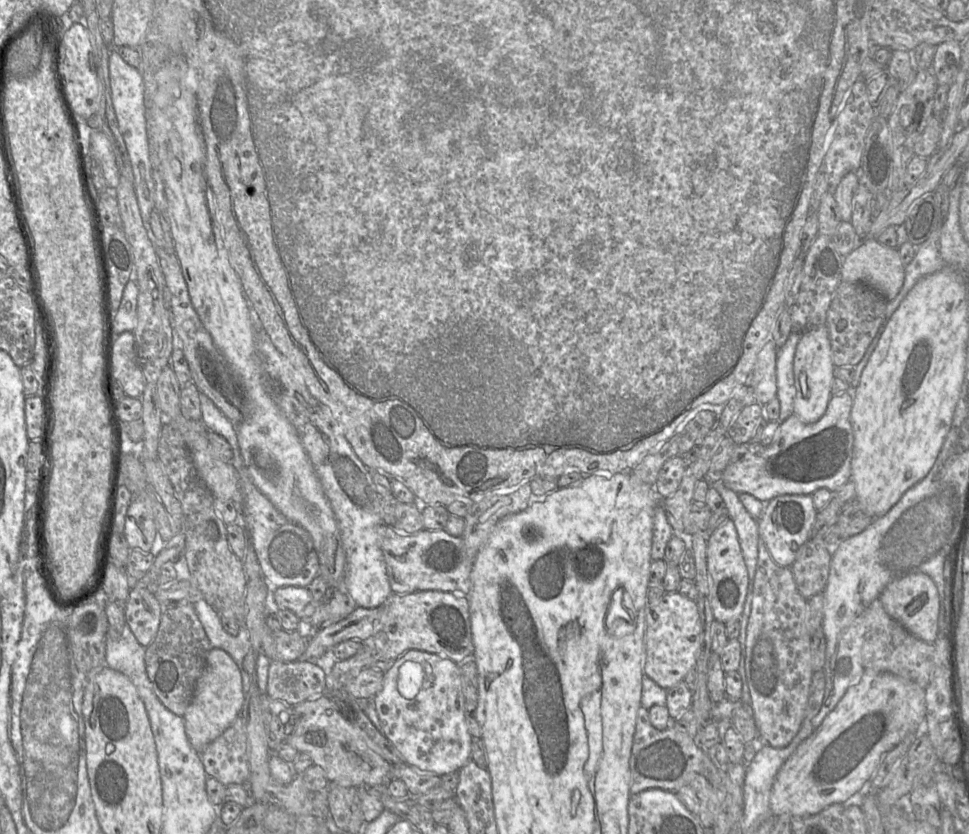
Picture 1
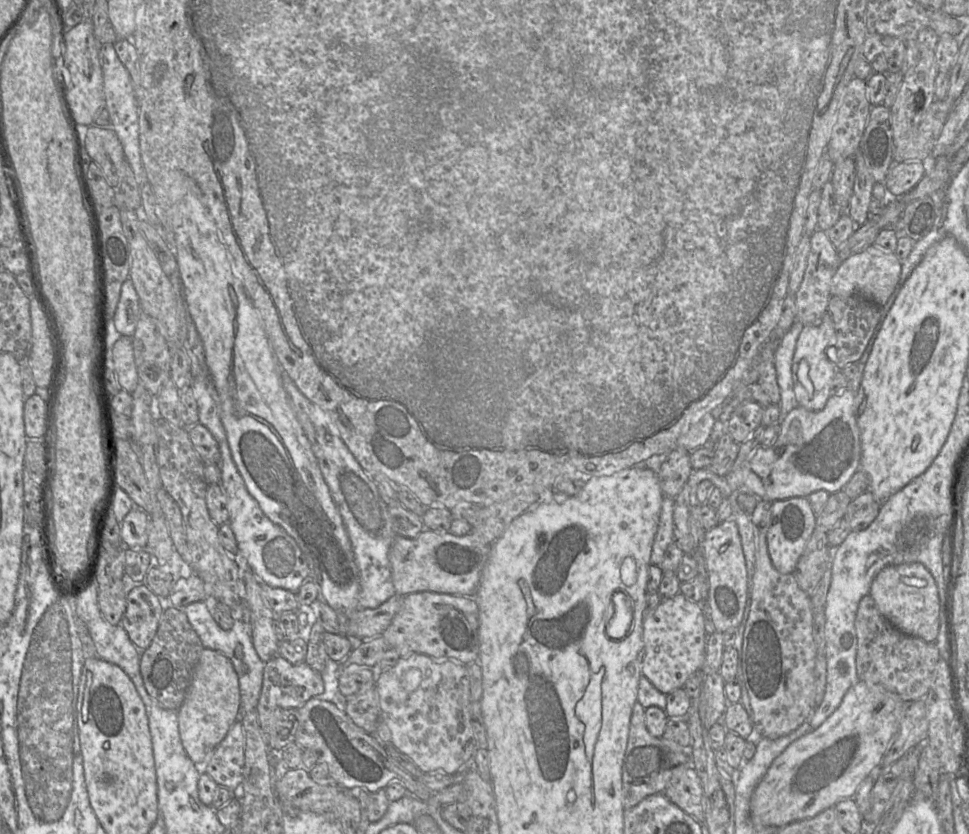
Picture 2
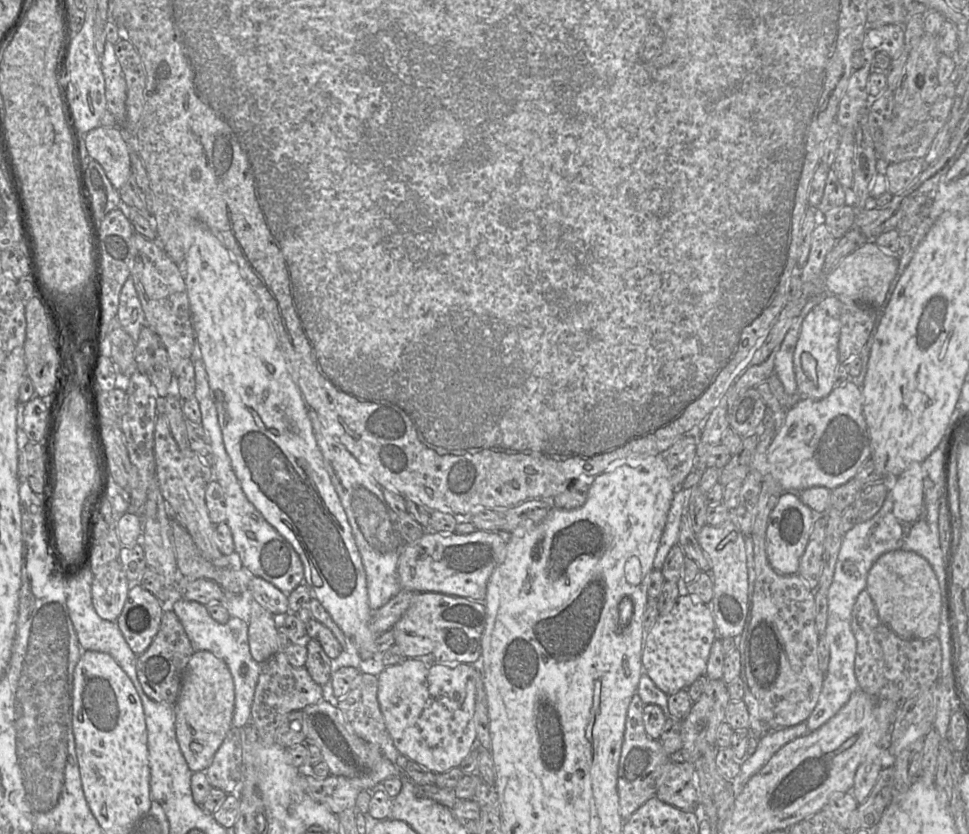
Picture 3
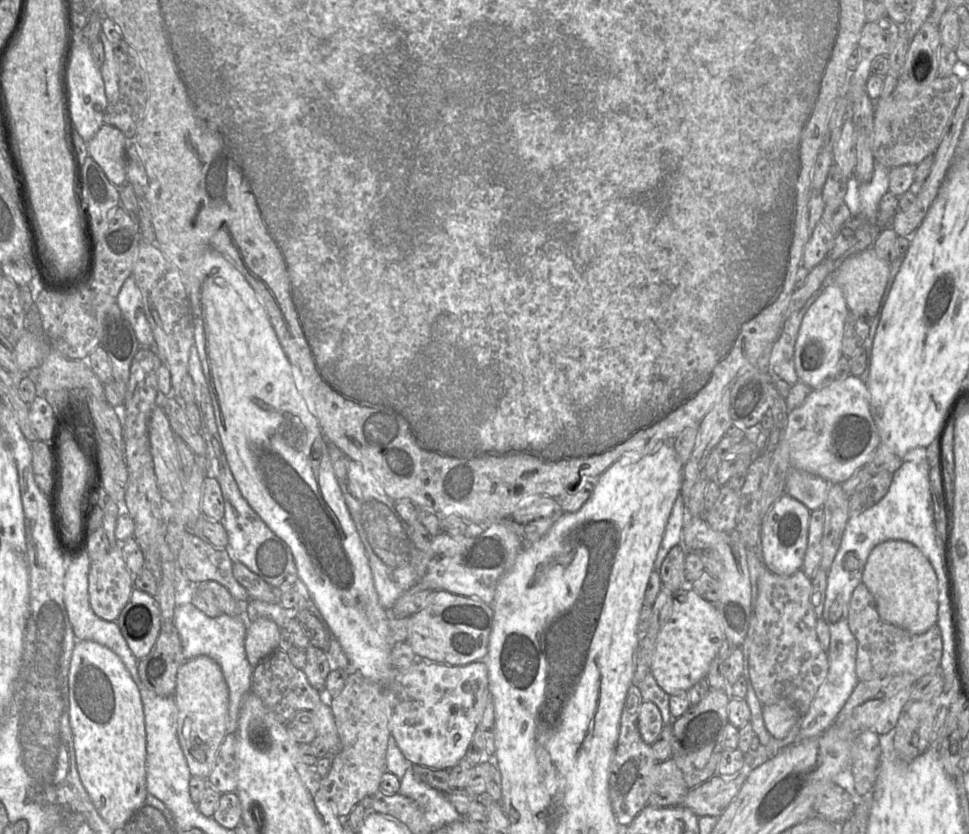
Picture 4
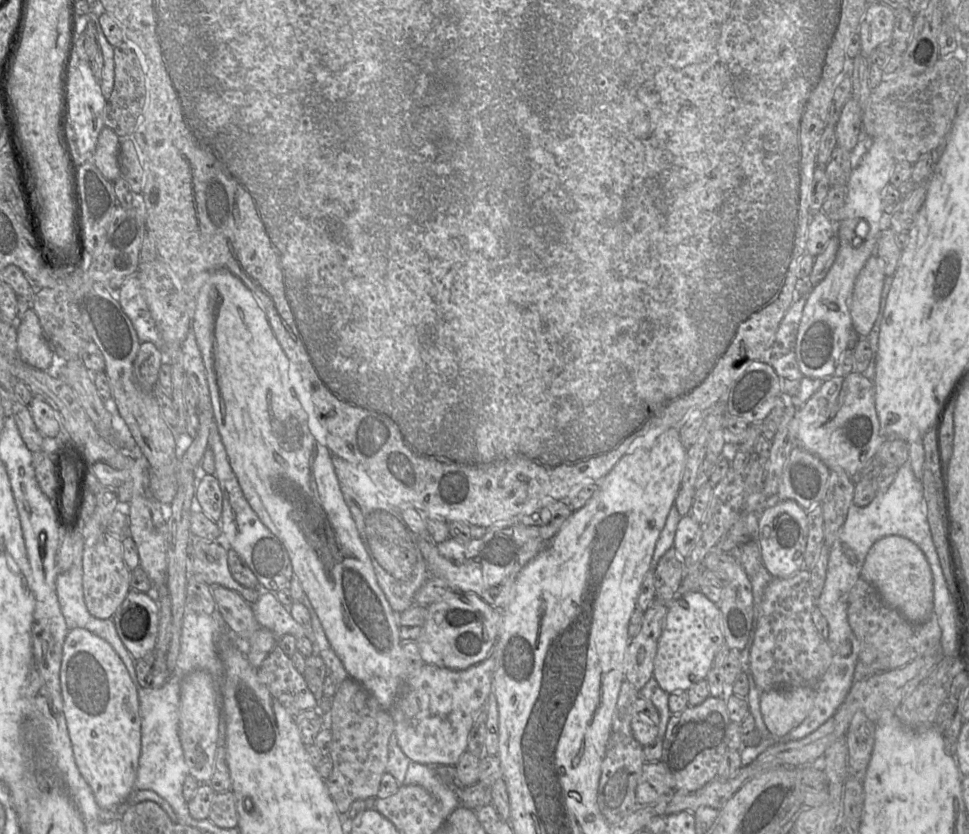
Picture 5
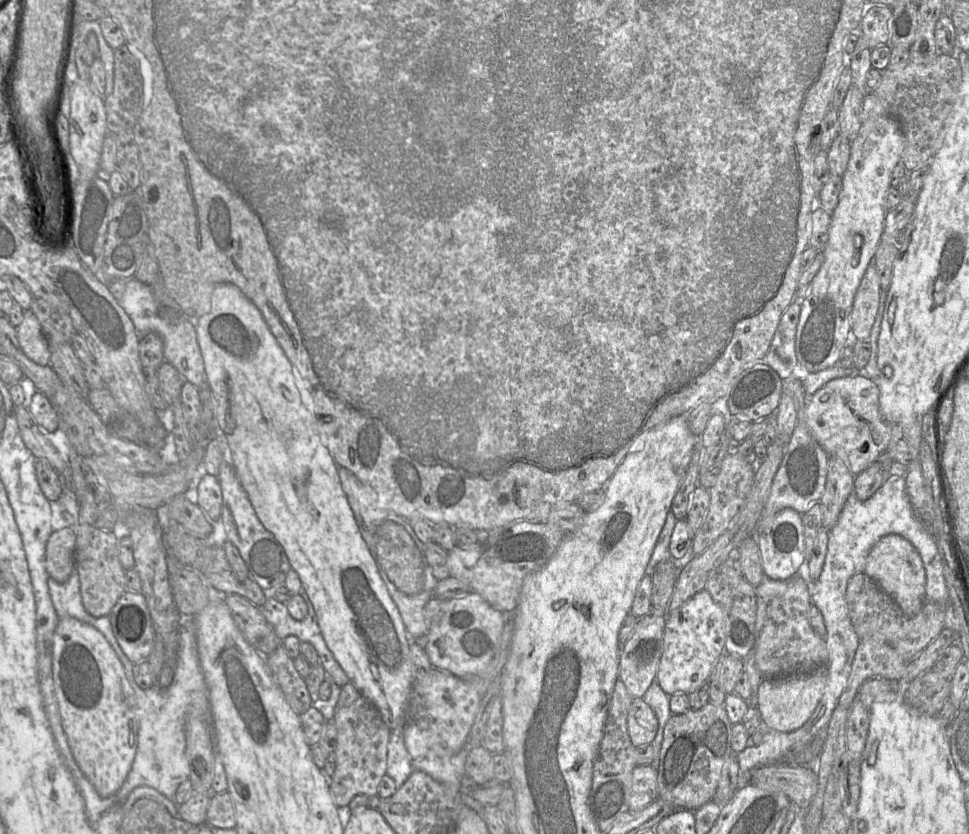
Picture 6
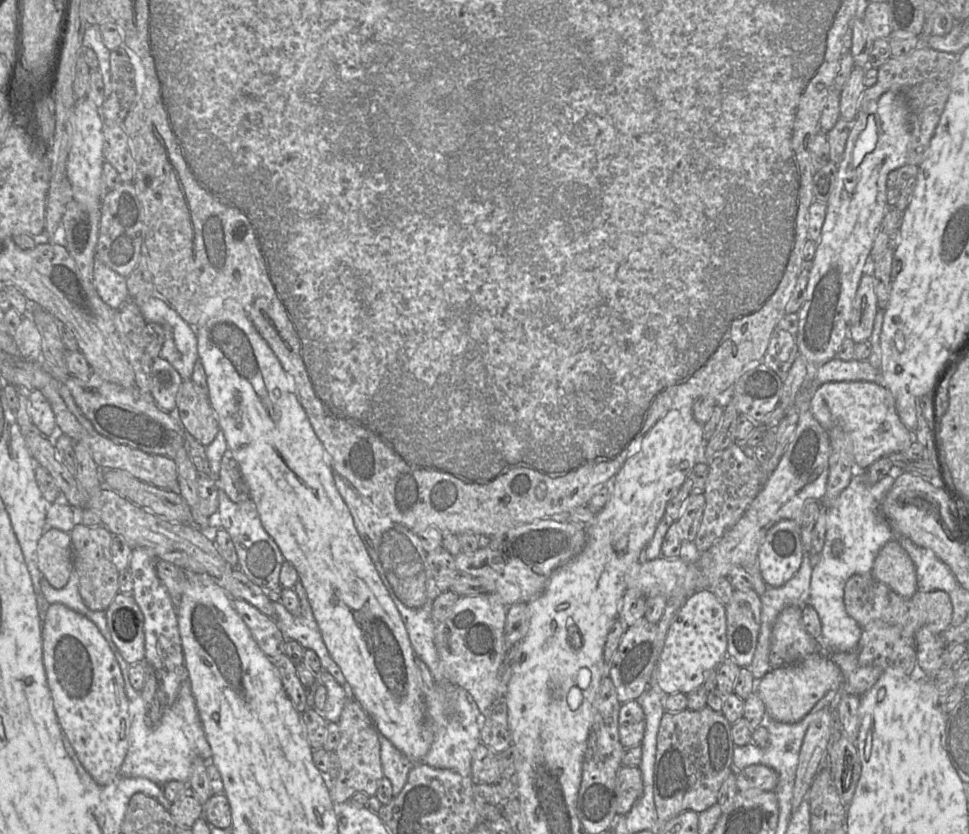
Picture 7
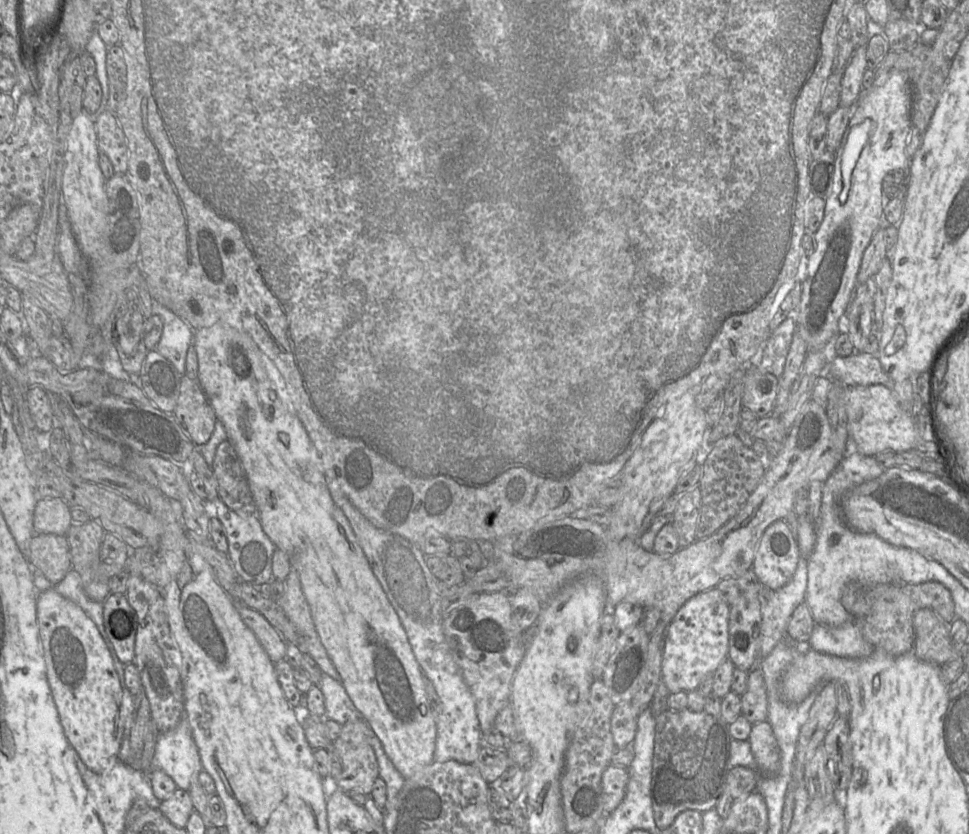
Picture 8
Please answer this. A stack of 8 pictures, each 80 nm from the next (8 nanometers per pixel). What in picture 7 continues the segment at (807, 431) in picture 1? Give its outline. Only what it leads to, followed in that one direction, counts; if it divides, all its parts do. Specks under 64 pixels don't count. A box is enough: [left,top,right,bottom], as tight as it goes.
[810,381,915,469]

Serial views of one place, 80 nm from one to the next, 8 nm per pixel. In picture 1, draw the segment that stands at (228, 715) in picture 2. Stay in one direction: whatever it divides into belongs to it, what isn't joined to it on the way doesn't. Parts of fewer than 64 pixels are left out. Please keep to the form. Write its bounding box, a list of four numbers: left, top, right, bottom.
[183,648,244,754]

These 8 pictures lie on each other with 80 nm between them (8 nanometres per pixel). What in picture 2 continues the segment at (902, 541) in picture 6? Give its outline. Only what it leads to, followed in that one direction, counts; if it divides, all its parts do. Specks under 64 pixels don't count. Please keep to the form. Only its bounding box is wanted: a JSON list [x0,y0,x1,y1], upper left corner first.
[870,562,940,643]

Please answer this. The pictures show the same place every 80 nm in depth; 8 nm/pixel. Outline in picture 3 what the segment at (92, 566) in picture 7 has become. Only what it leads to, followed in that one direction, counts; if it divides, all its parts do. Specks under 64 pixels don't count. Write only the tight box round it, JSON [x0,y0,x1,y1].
[92,560,129,622]

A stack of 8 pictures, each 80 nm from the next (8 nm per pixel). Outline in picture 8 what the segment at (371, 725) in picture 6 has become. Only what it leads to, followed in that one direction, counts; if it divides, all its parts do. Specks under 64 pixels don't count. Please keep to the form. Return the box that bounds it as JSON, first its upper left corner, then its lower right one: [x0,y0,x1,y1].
[323,717,379,796]

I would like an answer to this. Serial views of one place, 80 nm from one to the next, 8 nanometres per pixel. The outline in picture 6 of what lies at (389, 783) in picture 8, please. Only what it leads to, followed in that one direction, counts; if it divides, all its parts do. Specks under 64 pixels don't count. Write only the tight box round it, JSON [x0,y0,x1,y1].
[386,731,412,788]

